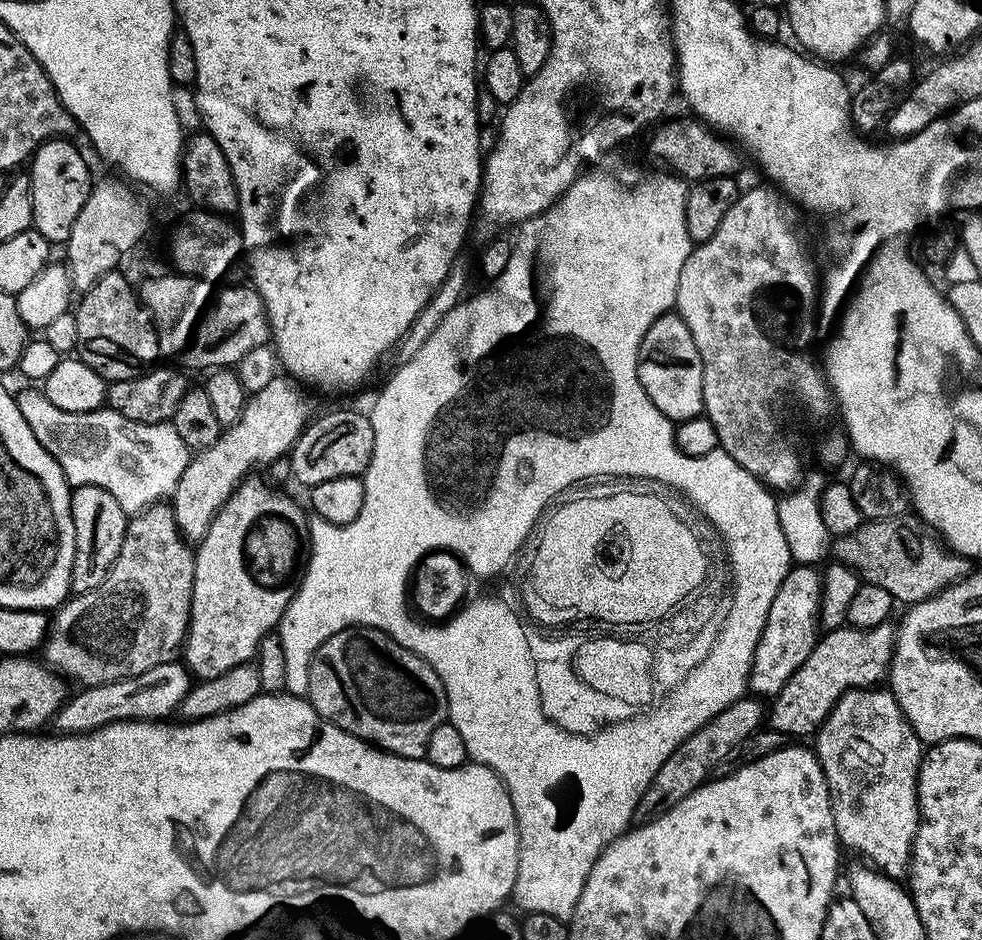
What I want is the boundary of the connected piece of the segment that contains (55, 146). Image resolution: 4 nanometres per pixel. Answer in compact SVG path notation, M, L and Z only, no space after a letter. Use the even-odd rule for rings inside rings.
M68 138L45 140L31 157L32 197L34 198L34 218L32 227L46 238L49 245L63 245L70 238L75 219L86 205L86 200L94 187L94 179L88 173L84 156L71 144Z

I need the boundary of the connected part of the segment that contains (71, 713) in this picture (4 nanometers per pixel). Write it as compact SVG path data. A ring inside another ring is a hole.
M180 662L159 664L150 670L142 670L137 676L116 678L113 684L100 682L95 686L88 686L85 692L71 697L57 711L54 724L64 734L77 732L91 732L94 728L101 728L103 724L111 724L114 720L154 720L164 718L167 712L172 711L183 701L184 697L194 687L193 677L189 669Z

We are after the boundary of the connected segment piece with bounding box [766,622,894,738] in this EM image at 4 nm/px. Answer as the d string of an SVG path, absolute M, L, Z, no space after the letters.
M891 623L879 624L877 628L853 628L851 626L837 626L825 631L816 641L816 647L794 670L794 674L782 686L782 690L771 701L766 712L767 727L775 732L786 732L789 737L811 737L819 729L820 725L830 714L830 710L836 704L837 698L850 688L870 688L879 685L887 677L888 666L892 663L892 646L894 643L894 628Z

